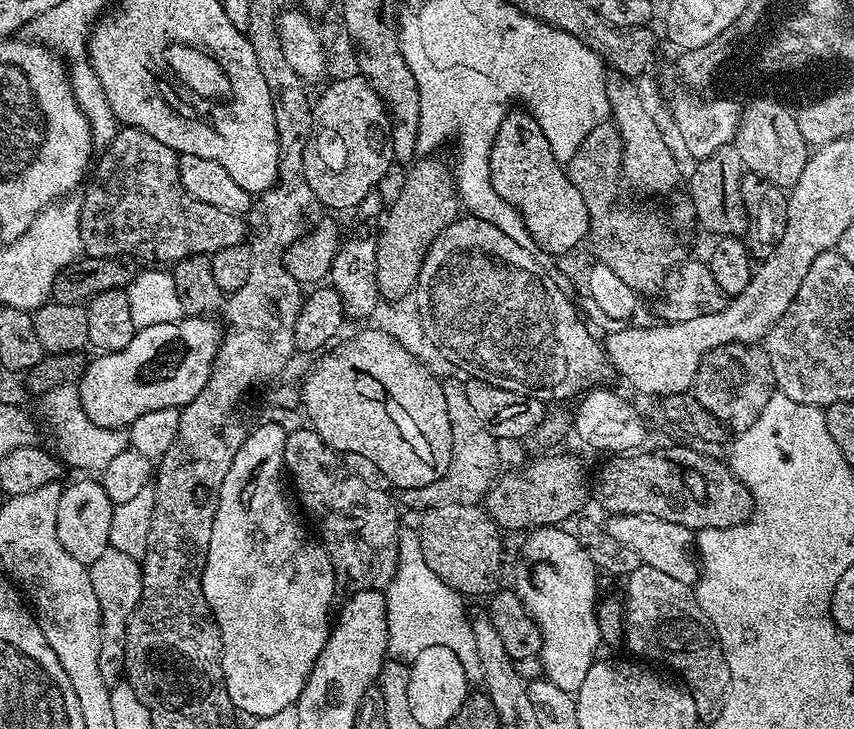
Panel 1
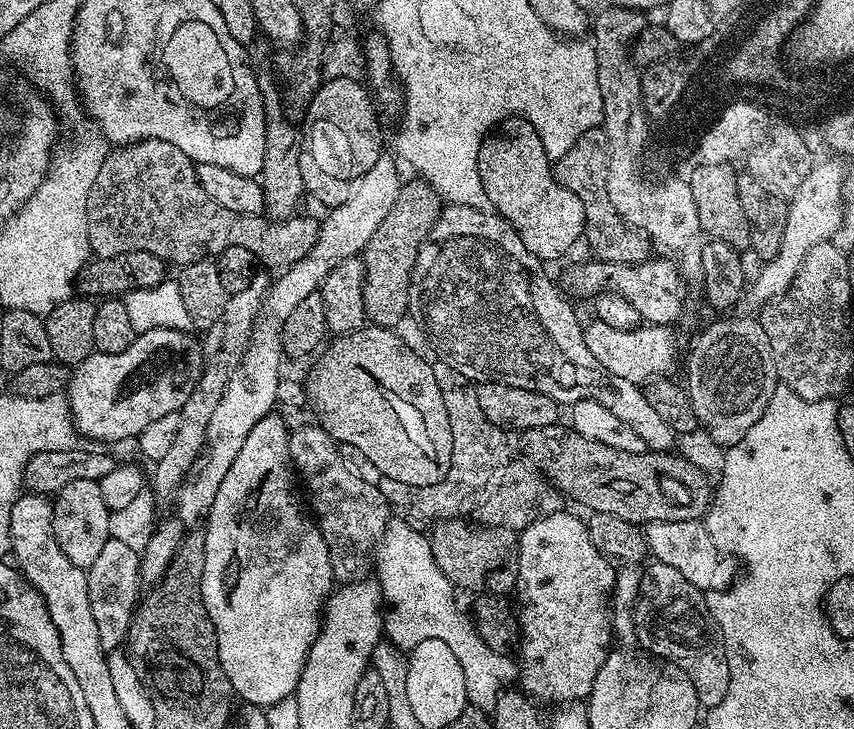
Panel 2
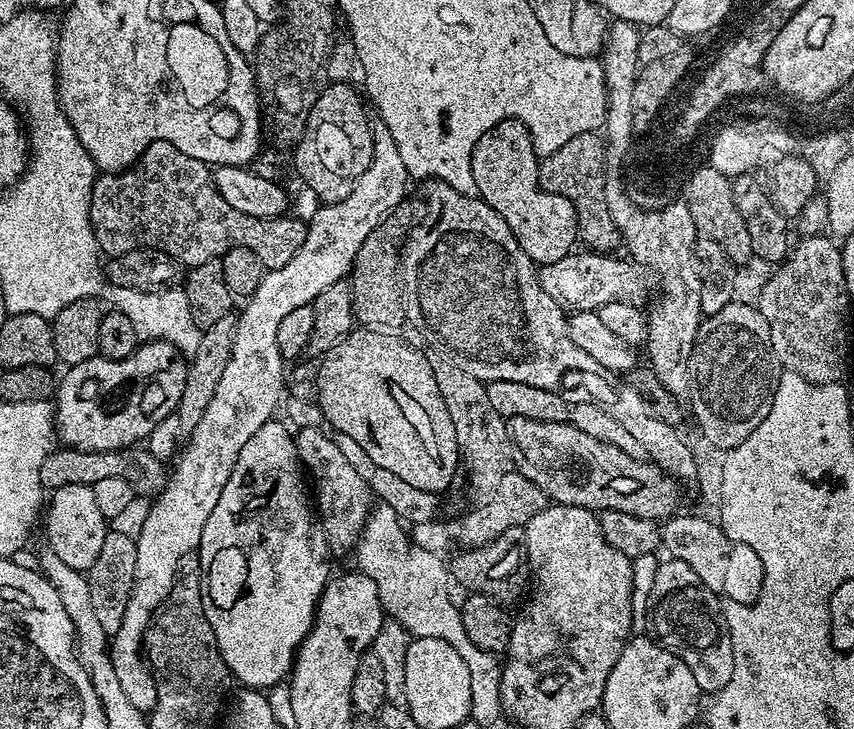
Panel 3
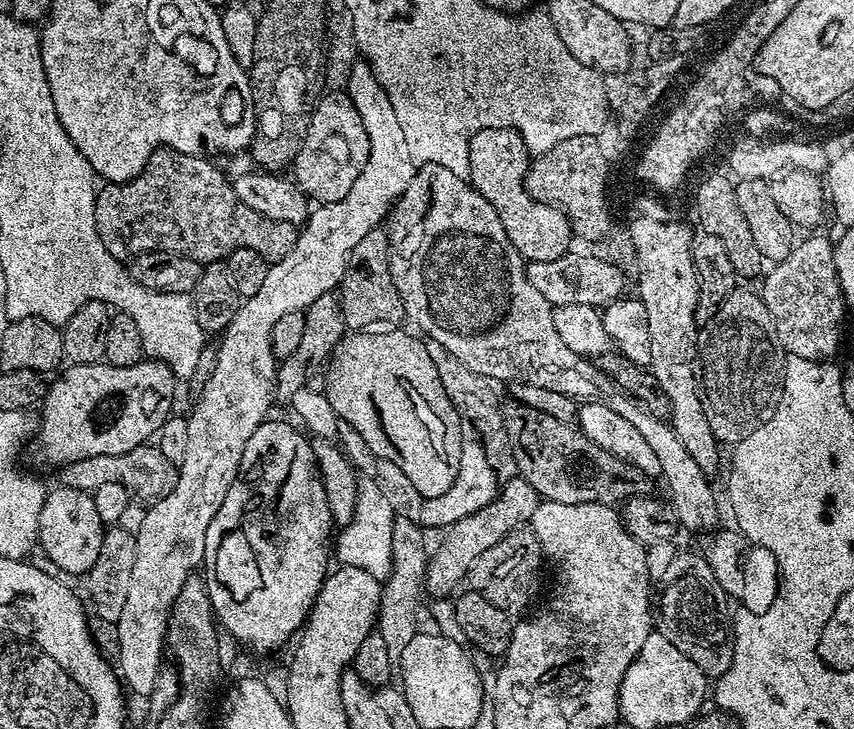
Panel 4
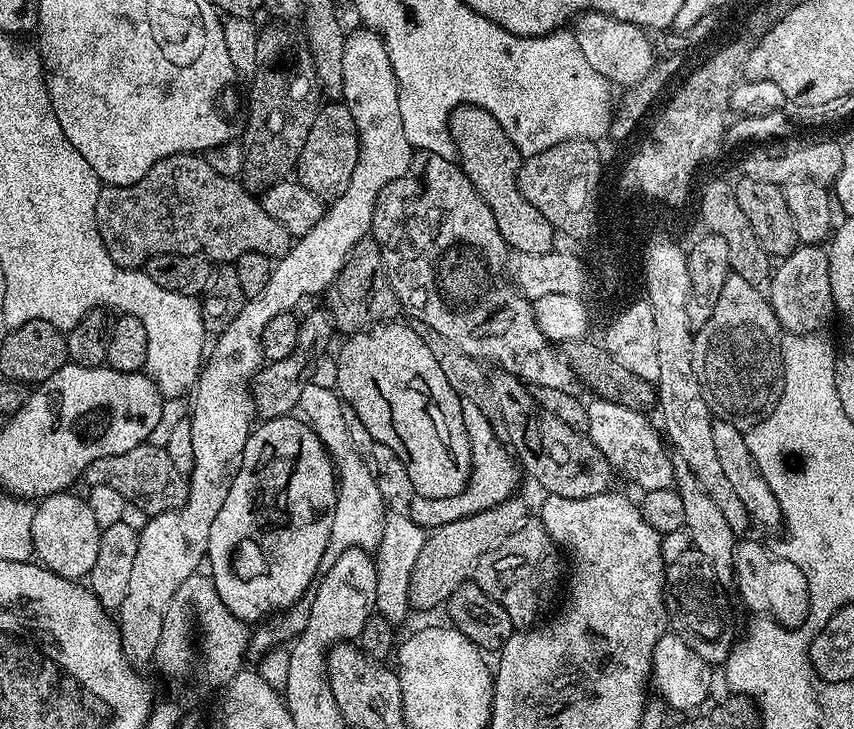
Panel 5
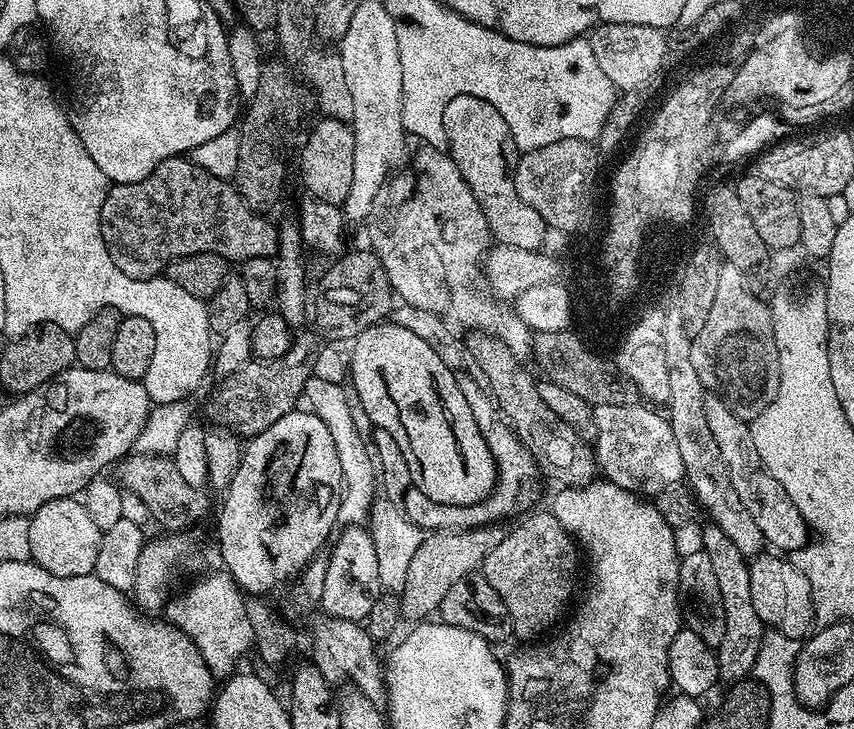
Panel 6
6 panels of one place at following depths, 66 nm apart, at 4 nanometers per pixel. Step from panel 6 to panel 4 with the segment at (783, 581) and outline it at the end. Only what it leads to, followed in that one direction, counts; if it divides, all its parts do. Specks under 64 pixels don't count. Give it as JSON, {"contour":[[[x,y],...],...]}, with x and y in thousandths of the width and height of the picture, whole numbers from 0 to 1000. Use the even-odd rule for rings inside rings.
{"contour":[[[865,727],[840,728],[834,748],[827,756],[827,767],[836,782],[836,793],[845,804],[848,816],[858,824],[867,823],[872,841],[889,842],[904,830],[911,815],[913,778],[905,760],[893,749],[883,748]]]}

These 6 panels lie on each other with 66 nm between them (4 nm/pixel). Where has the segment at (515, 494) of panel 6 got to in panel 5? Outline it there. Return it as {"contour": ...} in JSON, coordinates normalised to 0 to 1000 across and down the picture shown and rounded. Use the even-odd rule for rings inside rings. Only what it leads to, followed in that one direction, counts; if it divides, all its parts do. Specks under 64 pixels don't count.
{"contour":[[[544,560],[540,567],[540,580],[543,582],[543,601],[548,604],[549,628],[548,645],[539,671],[520,680],[488,679],[488,682],[492,686],[534,686],[534,680],[539,680],[539,711],[543,711],[553,704],[576,698],[587,689],[598,684],[603,679],[602,672],[609,647],[594,613],[581,604],[576,584],[564,564]],[[562,675],[567,675],[567,691],[562,691]]]}

